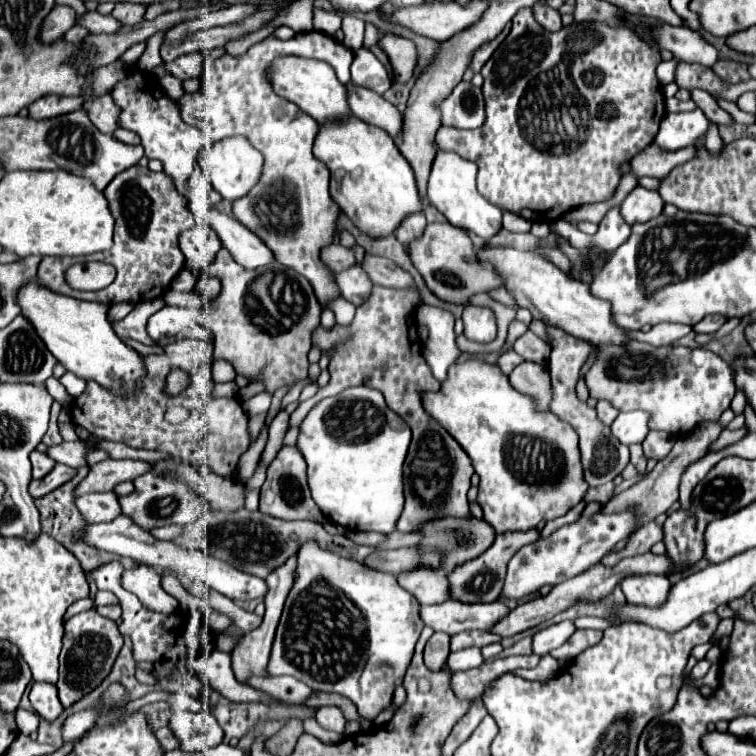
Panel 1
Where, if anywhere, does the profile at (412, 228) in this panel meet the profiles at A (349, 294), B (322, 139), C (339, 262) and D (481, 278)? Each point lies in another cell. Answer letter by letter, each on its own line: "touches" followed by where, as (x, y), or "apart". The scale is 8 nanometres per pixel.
A: apart
B: touches (404, 218)
C: apart
D: touches (417, 236)

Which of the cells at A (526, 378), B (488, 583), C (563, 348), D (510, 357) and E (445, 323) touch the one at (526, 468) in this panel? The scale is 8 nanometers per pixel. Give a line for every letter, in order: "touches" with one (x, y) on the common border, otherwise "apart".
A: touches (525, 395)
B: touches (515, 530)
C: touches (577, 445)
D: touches (500, 369)
E: touches (447, 370)

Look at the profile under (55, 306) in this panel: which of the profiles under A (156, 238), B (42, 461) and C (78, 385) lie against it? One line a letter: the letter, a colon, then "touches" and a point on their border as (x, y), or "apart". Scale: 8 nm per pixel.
A: touches (69, 295)
B: apart
C: touches (76, 375)

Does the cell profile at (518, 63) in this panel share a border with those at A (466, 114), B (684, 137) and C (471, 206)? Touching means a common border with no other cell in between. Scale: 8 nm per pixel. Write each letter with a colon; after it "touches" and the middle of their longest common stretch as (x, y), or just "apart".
A: touches (474, 128)
B: touches (659, 127)
C: touches (476, 174)

